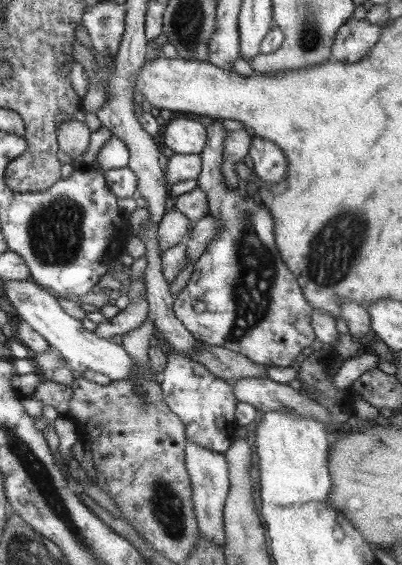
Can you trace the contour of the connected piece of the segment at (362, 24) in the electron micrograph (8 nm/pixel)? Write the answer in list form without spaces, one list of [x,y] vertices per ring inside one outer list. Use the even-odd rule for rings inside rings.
[[[366,19],[348,20],[337,31],[331,59],[348,64],[361,61],[377,45],[382,29]]]

